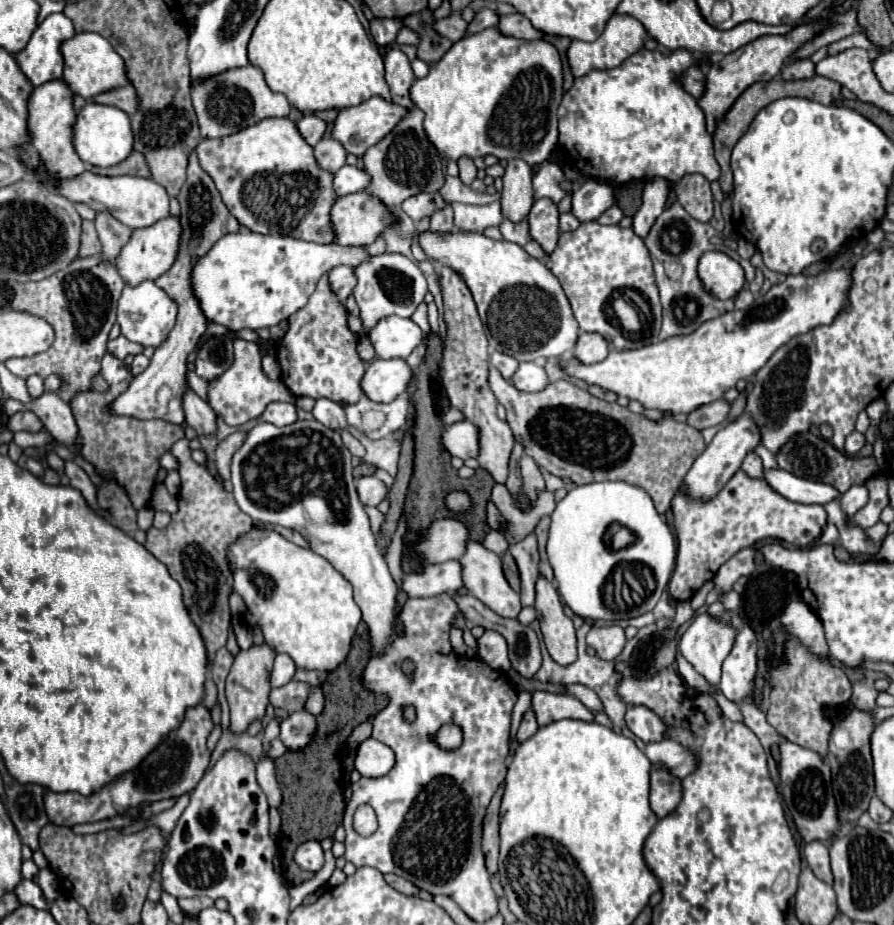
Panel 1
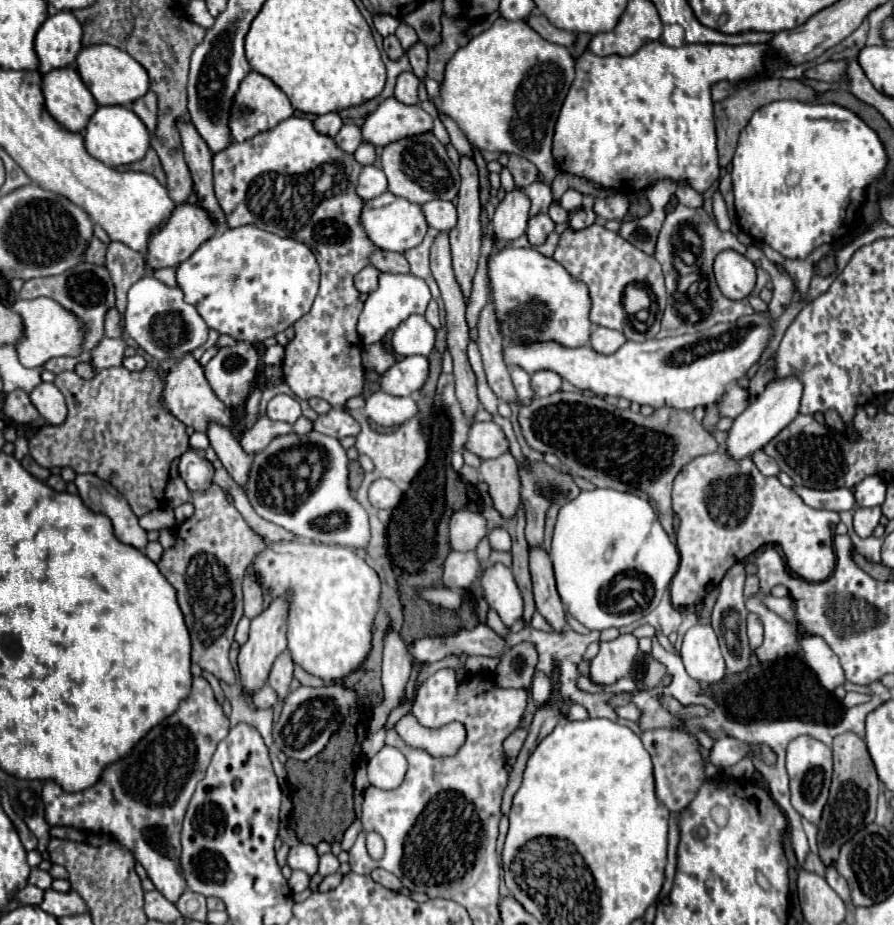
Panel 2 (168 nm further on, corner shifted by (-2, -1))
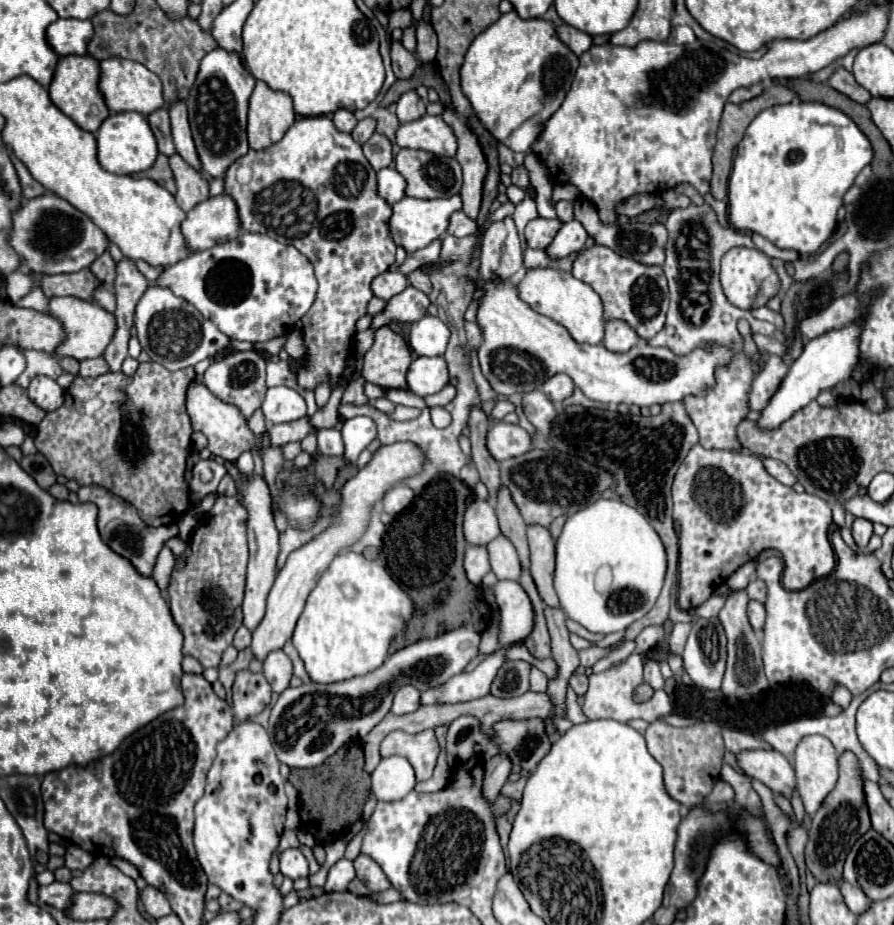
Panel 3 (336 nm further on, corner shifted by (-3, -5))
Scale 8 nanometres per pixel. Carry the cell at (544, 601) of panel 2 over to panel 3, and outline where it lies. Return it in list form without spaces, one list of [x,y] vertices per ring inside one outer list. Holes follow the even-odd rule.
[[[528,527],[530,543],[530,573],[538,587],[538,593],[546,607],[558,607],[558,597],[554,591],[554,541],[546,527]]]

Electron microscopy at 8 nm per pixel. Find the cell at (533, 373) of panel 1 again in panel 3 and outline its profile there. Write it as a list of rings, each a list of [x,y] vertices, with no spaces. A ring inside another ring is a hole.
[[[560,373],[560,375],[550,377],[550,379],[542,385],[542,389],[544,389],[544,393],[548,395],[550,401],[564,401],[566,397],[572,395],[574,383],[572,383],[572,379],[570,379],[568,375],[562,375],[562,373]]]

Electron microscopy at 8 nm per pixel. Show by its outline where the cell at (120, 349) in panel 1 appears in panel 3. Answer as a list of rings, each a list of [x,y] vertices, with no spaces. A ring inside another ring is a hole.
[[[104,355],[94,357],[94,359],[84,359],[80,361],[80,373],[82,377],[98,377],[108,373],[108,363],[104,363]]]

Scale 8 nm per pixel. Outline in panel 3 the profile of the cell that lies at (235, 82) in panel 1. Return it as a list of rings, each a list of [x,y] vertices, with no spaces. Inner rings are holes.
[[[256,81],[256,87],[250,95],[246,127],[250,149],[266,149],[268,145],[280,141],[294,119],[290,95],[272,91],[264,81]],[[262,125],[268,127],[266,133],[262,133]]]

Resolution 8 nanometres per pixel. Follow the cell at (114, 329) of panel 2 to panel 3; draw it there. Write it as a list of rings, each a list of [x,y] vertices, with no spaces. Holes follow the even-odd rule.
[[[98,287],[98,289],[96,289],[96,293],[94,293],[94,301],[96,301],[102,309],[106,309],[108,313],[112,313],[114,307],[116,307],[114,293],[108,291],[108,289],[104,289],[104,287]]]

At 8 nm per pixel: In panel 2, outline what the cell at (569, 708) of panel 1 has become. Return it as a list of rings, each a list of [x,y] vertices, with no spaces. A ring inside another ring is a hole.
[[[537,671],[537,673],[533,675],[531,697],[533,697],[533,701],[539,705],[539,703],[547,703],[547,695],[551,695],[551,683],[549,683],[549,679],[547,679],[541,671]]]

